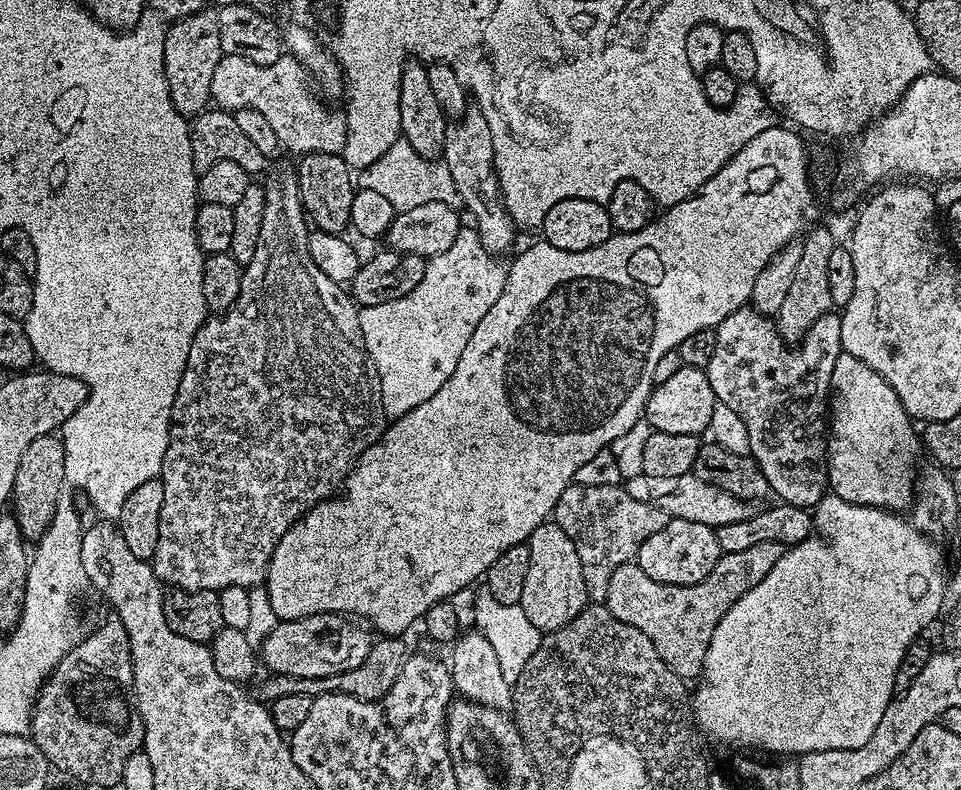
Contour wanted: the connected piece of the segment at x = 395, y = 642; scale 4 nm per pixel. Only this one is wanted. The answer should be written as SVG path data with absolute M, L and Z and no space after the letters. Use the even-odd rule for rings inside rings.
M380 638L375 641L362 666L354 666L354 670L346 670L342 674L334 674L330 678L294 678L293 676L269 675L269 680L264 680L257 686L255 695L261 701L271 702L278 698L286 698L286 694L302 694L303 696L317 697L326 694L341 692L359 700L380 700L394 686L398 674L402 670L406 659L403 639Z

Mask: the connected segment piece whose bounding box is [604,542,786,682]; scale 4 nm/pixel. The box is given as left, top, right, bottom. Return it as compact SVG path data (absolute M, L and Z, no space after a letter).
M758 542L758 546L749 546L746 550L734 550L720 555L714 570L702 578L702 582L693 584L667 584L654 582L646 570L633 562L618 566L614 574L610 574L610 586L606 586L604 604L618 618L618 622L626 622L626 626L634 626L634 630L642 630L650 642L654 642L654 650L658 650L658 658L674 670L680 679L692 682L704 669L706 650L710 646L710 638L714 638L714 630L718 622L762 578L774 570L774 566L786 551L785 545L778 542Z

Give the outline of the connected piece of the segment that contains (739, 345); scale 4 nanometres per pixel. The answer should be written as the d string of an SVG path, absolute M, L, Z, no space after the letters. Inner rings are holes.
M745 306L734 310L734 314L720 323L714 330L716 333L716 349L714 350L714 358L710 358L707 366L708 381L714 390L717 401L719 403L730 406L730 410L734 410L734 414L738 414L738 418L742 418L742 422L746 422L746 431L750 434L750 450L758 466L762 470L762 474L766 474L766 482L769 489L773 493L777 492L779 499L786 504L793 504L799 508L811 509L813 506L823 501L828 487L828 441L830 439L830 397L832 395L832 375L834 374L834 362L838 362L842 351L842 322L840 321L841 313L833 310L827 312L822 318L818 318L814 322L814 326L810 326L810 330L805 334L803 340L798 345L798 350L790 350L783 336L780 335L780 329L771 319L765 318L752 306Z

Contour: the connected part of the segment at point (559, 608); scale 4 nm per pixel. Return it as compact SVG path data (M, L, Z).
M545 522L536 527L528 535L526 543L530 550L530 571L526 573L526 583L519 602L520 608L526 610L526 618L534 622L534 626L541 634L556 632L562 626L566 626L566 622L578 618L578 614L590 603L586 580L582 578L582 562L578 562L578 550L574 550L574 542L570 542L566 530L562 530L562 526L554 522Z

